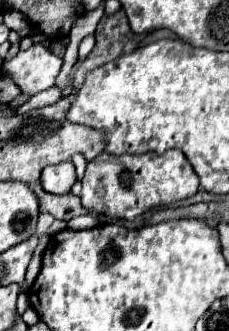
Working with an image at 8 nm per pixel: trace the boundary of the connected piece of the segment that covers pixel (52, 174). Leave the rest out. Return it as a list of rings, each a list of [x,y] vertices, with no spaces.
[[[69,160],[61,162],[61,164],[47,166],[41,172],[41,184],[51,194],[67,194],[75,180],[77,180],[75,168],[73,168],[73,164]]]

